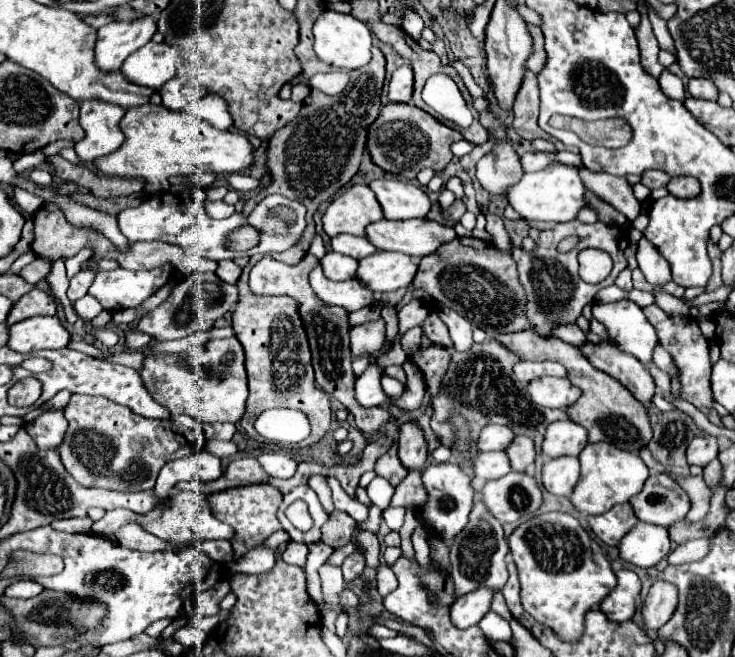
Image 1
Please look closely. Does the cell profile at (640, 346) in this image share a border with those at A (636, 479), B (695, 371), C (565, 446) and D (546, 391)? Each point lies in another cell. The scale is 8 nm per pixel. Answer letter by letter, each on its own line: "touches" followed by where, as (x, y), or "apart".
A: apart
B: touches (651, 324)
C: apart
D: apart

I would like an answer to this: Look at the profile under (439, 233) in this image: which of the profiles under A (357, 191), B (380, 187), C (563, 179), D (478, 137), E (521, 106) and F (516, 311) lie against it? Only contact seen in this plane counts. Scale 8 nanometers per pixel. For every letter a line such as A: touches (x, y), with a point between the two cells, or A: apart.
A: touches (371, 223)
B: touches (404, 219)
C: apart
D: apart
E: apart
F: touches (437, 249)

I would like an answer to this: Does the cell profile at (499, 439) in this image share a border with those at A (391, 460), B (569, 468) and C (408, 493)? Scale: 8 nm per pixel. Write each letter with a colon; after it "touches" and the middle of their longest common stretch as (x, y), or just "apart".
A: apart
B: apart
C: apart

